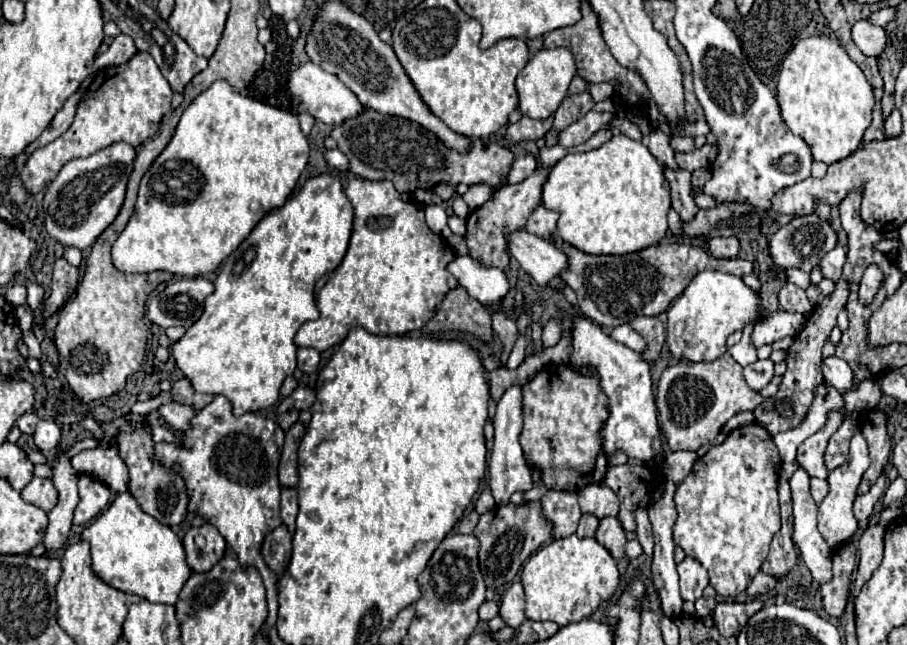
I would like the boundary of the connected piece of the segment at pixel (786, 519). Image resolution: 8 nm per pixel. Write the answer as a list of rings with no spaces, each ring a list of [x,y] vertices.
[[[779,478],[779,504],[781,504],[781,530],[779,534],[773,536],[771,550],[761,566],[763,572],[771,576],[785,576],[797,560],[795,544],[791,540],[791,530],[793,530],[793,514],[791,514],[791,490],[787,478]]]

